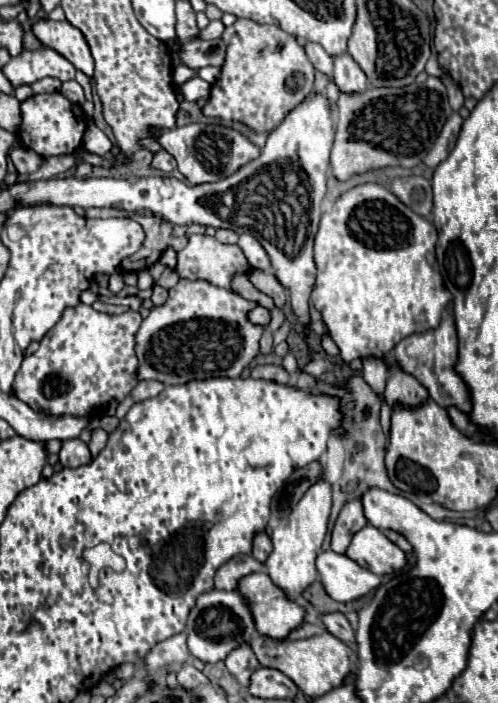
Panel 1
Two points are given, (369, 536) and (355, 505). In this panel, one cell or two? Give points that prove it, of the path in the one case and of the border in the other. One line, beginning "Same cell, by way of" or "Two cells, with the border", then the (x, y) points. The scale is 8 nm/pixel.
Two cells, with the border (345, 554), (353, 536), (368, 523)

